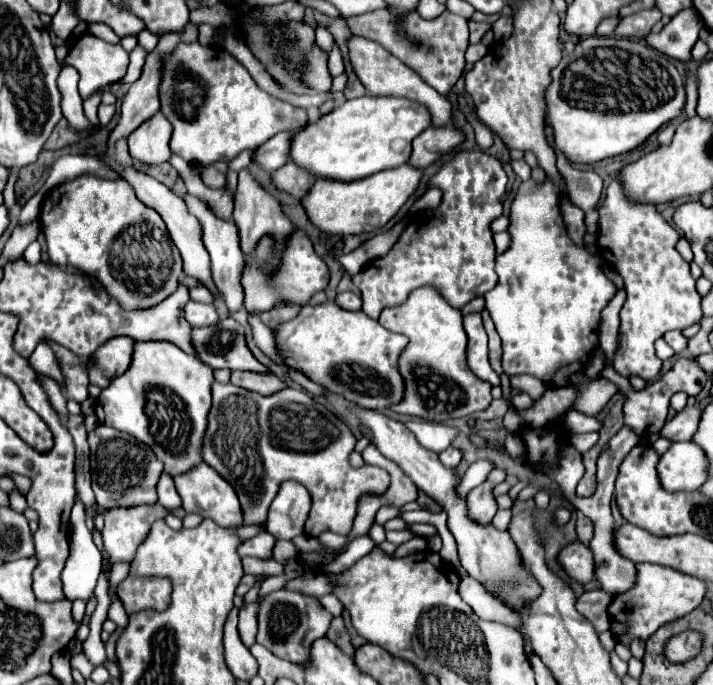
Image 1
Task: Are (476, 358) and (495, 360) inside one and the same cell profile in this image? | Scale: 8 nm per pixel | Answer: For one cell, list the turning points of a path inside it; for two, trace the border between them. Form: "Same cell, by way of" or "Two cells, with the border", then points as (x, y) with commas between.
Two cells, with the border (481, 313), (484, 322), (484, 329), (486, 329), (486, 333), (488, 333), (490, 365), (492, 365), (492, 369), (500, 376)

